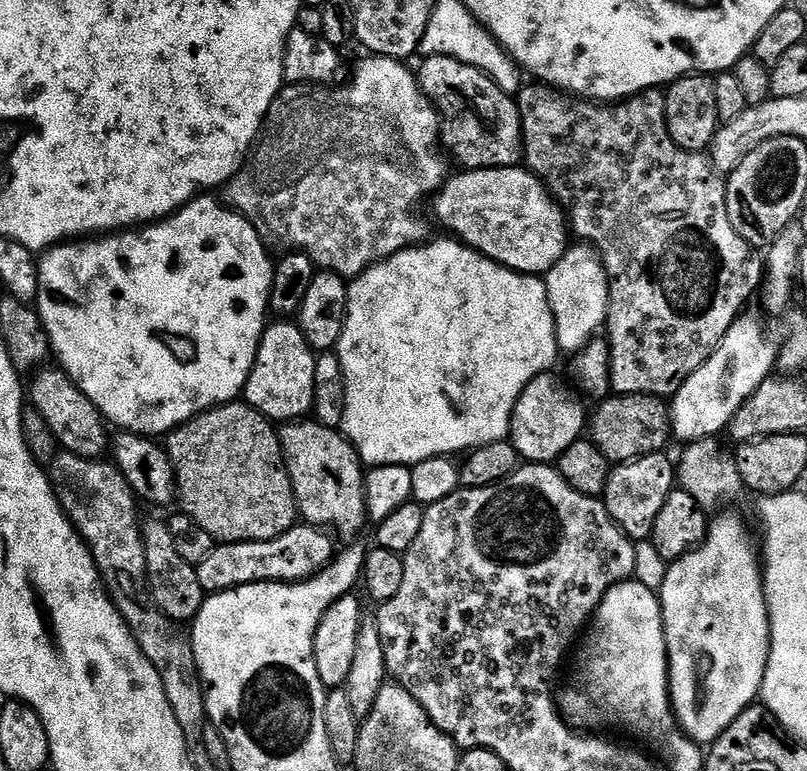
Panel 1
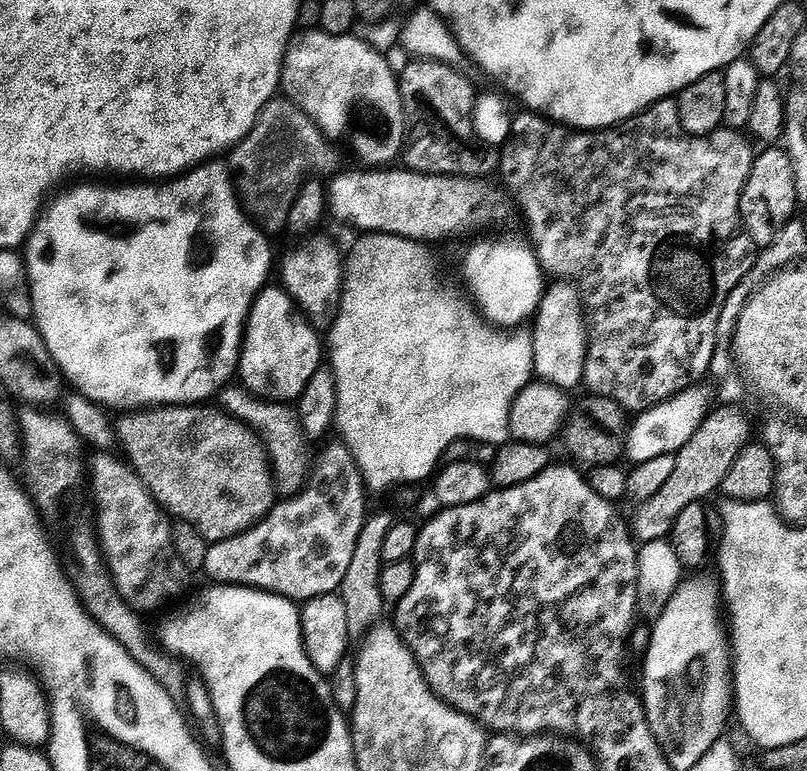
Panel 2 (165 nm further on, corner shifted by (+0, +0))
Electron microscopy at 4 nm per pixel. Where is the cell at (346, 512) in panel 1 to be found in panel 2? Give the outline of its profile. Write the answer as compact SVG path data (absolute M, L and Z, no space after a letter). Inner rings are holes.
M228 384L218 394L219 407L228 415L235 417L257 432L264 443L269 464L272 465L273 483L277 493L284 498L296 496L303 488L310 470L310 456L306 454L308 446L304 431L301 430L299 411L285 401L272 401L256 396L242 384Z

